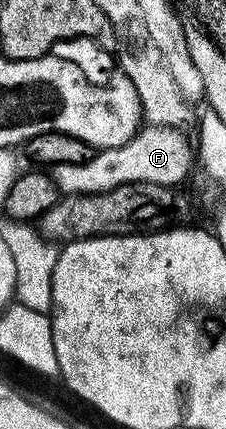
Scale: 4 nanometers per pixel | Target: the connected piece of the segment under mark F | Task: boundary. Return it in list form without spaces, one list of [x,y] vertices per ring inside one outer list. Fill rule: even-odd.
[[[147,125],[144,126],[138,134],[134,135],[131,140],[128,141],[125,145],[121,145],[120,147],[108,147],[106,149],[100,150],[98,153],[92,154],[95,155],[92,157],[84,158],[82,163],[60,163],[58,166],[54,168],[53,171],[53,178],[55,183],[60,189],[60,192],[64,196],[72,197],[76,195],[89,195],[89,194],[101,194],[107,190],[113,190],[117,189],[118,186],[125,185],[126,183],[133,183],[133,182],[156,182],[157,185],[163,185],[163,186],[169,186],[174,187],[176,185],[182,184],[181,181],[183,178],[186,177],[187,174],[191,171],[191,157],[193,161],[193,155],[191,152],[191,155],[189,152],[187,152],[187,147],[185,144],[182,143],[181,140],[179,140],[178,130],[174,126],[152,126]]]

